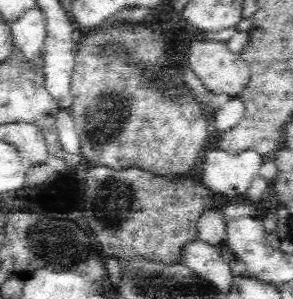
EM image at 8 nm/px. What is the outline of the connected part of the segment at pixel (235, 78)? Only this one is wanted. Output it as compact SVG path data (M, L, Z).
M191 42L187 52L191 70L203 82L203 86L215 94L229 94L239 98L251 84L249 64L223 42Z

